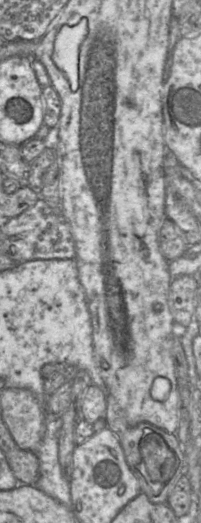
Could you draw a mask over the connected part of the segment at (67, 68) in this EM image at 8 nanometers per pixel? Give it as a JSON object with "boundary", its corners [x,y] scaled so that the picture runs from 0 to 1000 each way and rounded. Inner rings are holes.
{"boundary":[[[408,34],[378,48],[313,48],[269,76],[269,92],[259,101],[259,115],[279,128],[333,149],[353,172],[388,168],[388,130],[393,130],[393,96],[398,86],[433,67],[433,38]]]}

